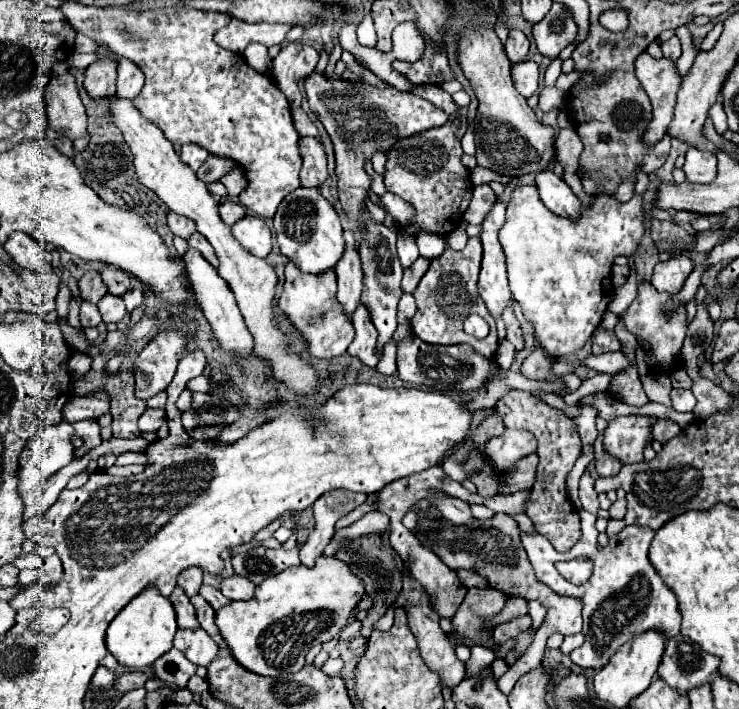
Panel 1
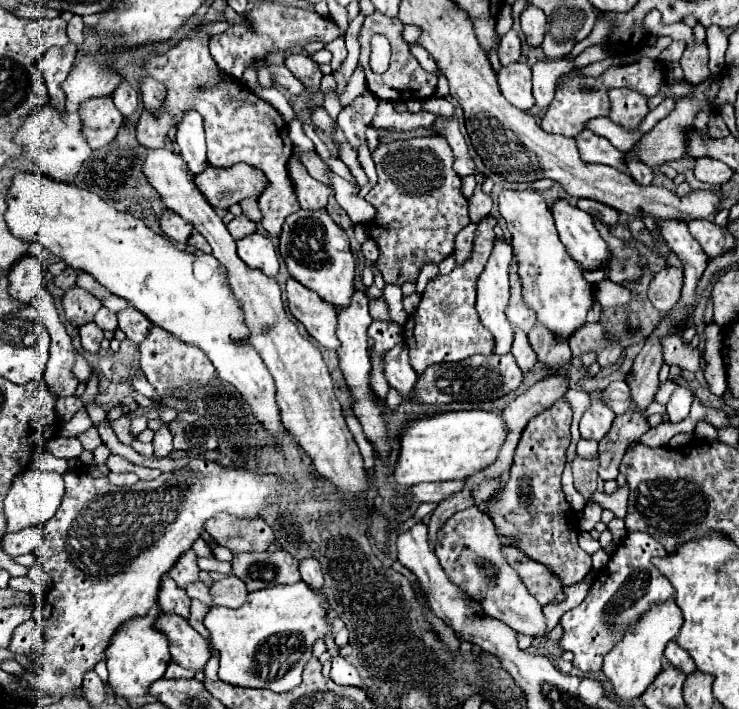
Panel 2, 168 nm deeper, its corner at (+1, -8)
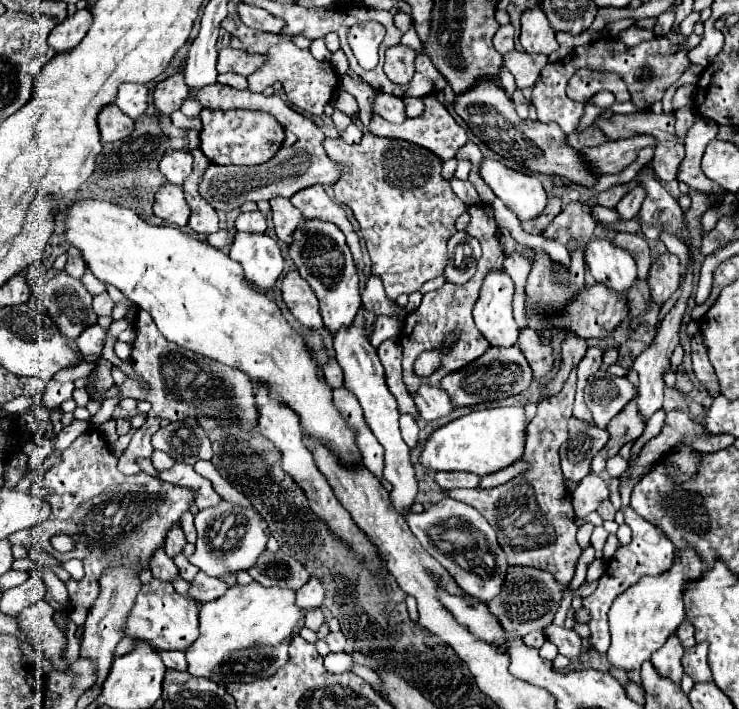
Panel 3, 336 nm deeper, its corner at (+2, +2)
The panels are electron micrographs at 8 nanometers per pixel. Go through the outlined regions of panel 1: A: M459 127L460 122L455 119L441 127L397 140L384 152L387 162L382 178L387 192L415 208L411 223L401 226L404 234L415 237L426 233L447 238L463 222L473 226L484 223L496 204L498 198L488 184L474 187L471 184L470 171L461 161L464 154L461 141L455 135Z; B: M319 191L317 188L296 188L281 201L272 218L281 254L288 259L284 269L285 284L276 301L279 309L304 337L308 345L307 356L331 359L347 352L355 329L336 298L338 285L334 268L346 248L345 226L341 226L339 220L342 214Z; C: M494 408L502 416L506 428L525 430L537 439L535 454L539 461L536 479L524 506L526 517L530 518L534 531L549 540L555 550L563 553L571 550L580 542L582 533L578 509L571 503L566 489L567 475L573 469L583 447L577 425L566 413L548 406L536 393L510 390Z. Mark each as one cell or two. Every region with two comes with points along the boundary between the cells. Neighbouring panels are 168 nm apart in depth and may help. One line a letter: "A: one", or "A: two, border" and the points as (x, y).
A: two, border (473, 187), (469, 203), (461, 216), (463, 221)
B: two, border (288, 261), (292, 261), (308, 273), (322, 274), (327, 270), (333, 271)
C: one

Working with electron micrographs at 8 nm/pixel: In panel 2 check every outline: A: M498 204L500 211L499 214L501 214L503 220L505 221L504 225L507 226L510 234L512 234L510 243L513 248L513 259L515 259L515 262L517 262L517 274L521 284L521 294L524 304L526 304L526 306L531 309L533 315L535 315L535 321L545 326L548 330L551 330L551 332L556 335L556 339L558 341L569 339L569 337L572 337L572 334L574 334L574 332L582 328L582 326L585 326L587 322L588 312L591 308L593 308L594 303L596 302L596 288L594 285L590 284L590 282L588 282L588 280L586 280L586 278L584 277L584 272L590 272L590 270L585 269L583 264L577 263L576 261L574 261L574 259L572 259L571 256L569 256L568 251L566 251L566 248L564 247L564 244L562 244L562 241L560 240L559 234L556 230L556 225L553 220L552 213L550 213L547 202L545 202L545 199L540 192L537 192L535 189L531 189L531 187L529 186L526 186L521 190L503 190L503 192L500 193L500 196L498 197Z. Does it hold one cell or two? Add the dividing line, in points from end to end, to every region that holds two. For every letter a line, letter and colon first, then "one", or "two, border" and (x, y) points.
A: one

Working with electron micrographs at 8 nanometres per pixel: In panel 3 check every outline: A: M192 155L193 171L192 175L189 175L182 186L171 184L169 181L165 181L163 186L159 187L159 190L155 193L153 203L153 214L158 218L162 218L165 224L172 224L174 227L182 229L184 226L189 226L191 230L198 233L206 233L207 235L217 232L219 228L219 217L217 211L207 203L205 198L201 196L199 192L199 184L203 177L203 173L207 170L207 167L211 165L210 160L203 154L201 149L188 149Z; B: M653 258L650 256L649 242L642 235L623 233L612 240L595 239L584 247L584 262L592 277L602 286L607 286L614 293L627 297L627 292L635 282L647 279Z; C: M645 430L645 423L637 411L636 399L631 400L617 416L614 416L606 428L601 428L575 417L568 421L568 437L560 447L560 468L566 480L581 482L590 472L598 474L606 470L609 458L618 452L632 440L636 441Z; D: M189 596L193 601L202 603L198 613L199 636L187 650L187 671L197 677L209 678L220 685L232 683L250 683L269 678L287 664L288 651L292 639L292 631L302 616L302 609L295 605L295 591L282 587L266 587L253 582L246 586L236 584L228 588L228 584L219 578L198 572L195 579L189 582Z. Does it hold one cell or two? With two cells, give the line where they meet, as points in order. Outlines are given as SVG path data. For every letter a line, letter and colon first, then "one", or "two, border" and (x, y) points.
A: two, border (182, 185), (182, 193), (189, 208), (188, 225)
B: two, border (611, 240), (615, 245), (630, 254), (636, 265), (638, 280)
C: two, border (606, 428), (608, 439), (592, 458), (591, 471)
D: two, border (228, 589), (218, 597), (202, 603)

